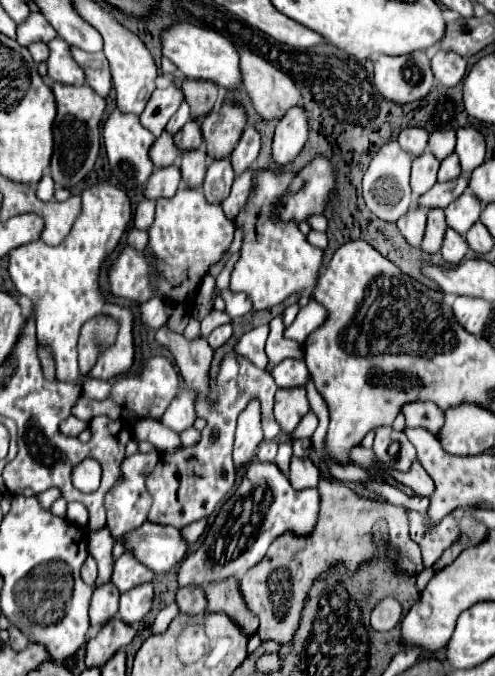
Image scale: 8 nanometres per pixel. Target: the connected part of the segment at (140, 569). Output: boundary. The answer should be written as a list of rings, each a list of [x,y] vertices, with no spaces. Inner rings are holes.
[[[124,553],[114,563],[114,571],[112,571],[110,581],[118,587],[120,593],[126,593],[128,589],[132,589],[136,585],[142,585],[142,583],[152,581],[152,575],[154,573],[150,569],[144,569],[144,565],[132,561],[132,555],[130,553]]]

